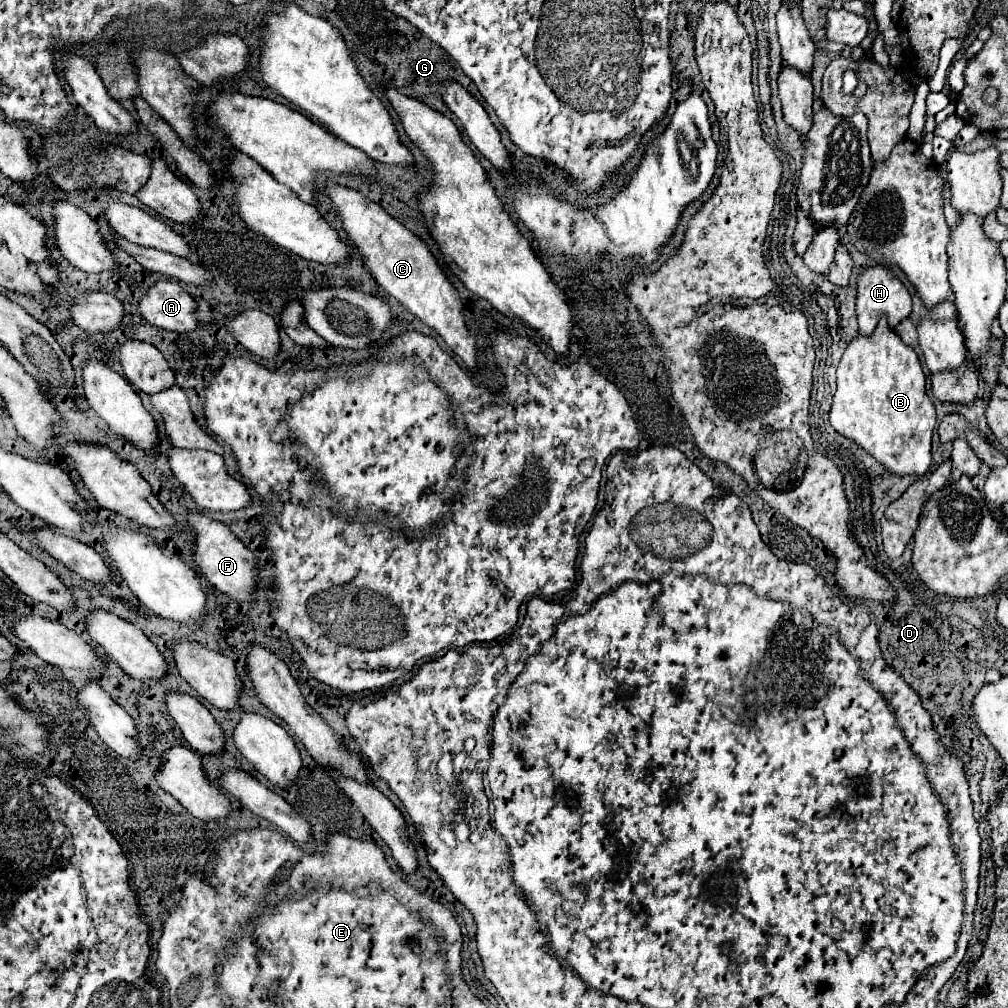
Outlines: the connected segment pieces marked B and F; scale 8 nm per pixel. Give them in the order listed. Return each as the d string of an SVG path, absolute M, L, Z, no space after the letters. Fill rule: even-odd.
M886 318L878 322L870 338L858 336L858 340L848 344L836 378L838 388L830 410L832 428L854 440L890 474L924 476L932 464L930 442L936 426L936 410L926 396L926 376L916 352L902 344Z
M188 510L186 516L188 526L194 530L196 534L196 544L194 544L194 562L198 566L198 572L212 584L216 586L220 592L232 596L238 602L246 602L252 600L252 590L256 586L256 560L254 554L230 532L230 528L222 522L216 522L212 518L208 518L202 512L196 510Z

